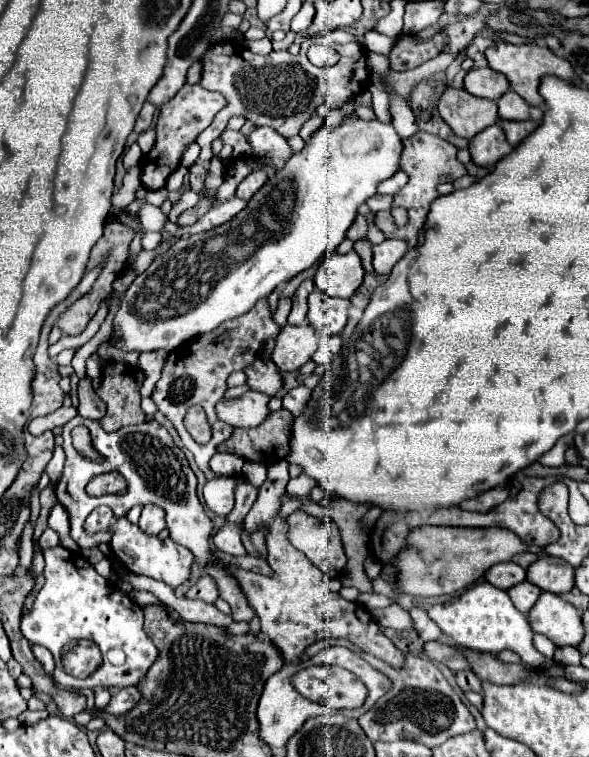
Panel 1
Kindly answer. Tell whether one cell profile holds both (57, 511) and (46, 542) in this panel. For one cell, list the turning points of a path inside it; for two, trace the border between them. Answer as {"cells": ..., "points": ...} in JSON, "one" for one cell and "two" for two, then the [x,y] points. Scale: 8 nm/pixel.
{"cells":"two","points":[[49,527],[52,528],[52,530],[59,531],[59,533],[61,533],[61,545]]}

